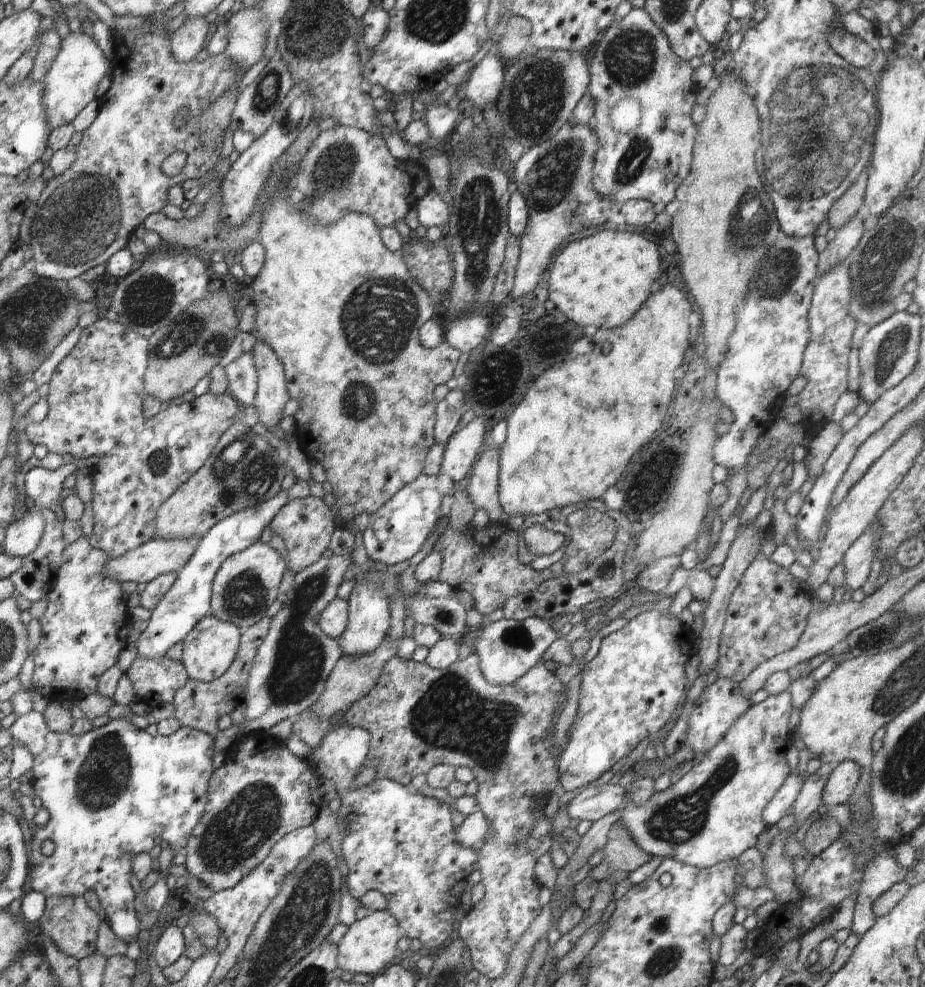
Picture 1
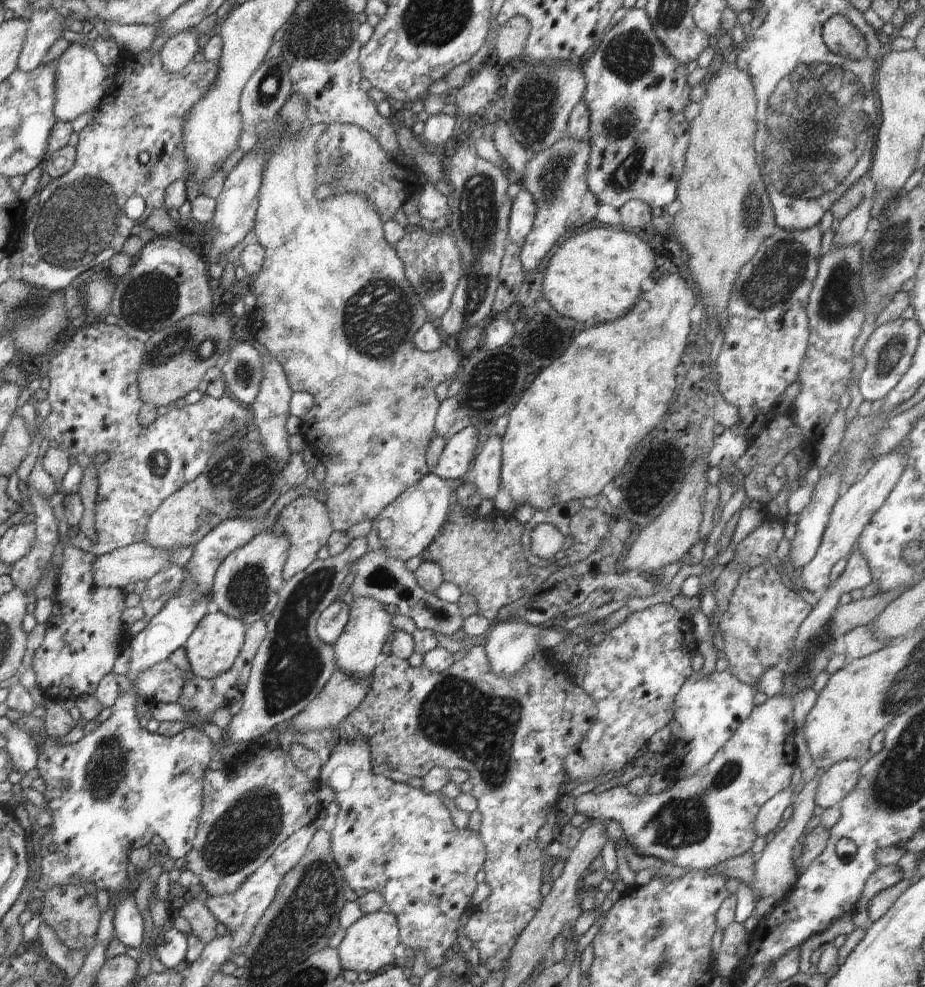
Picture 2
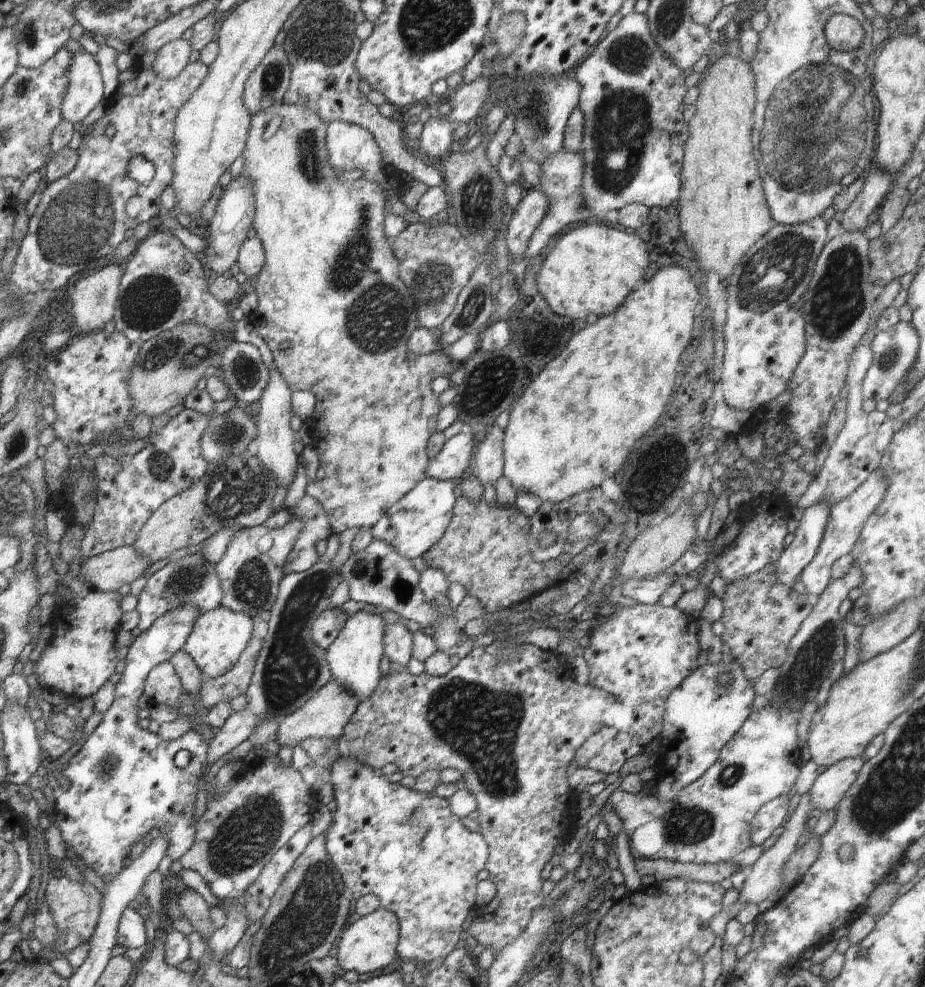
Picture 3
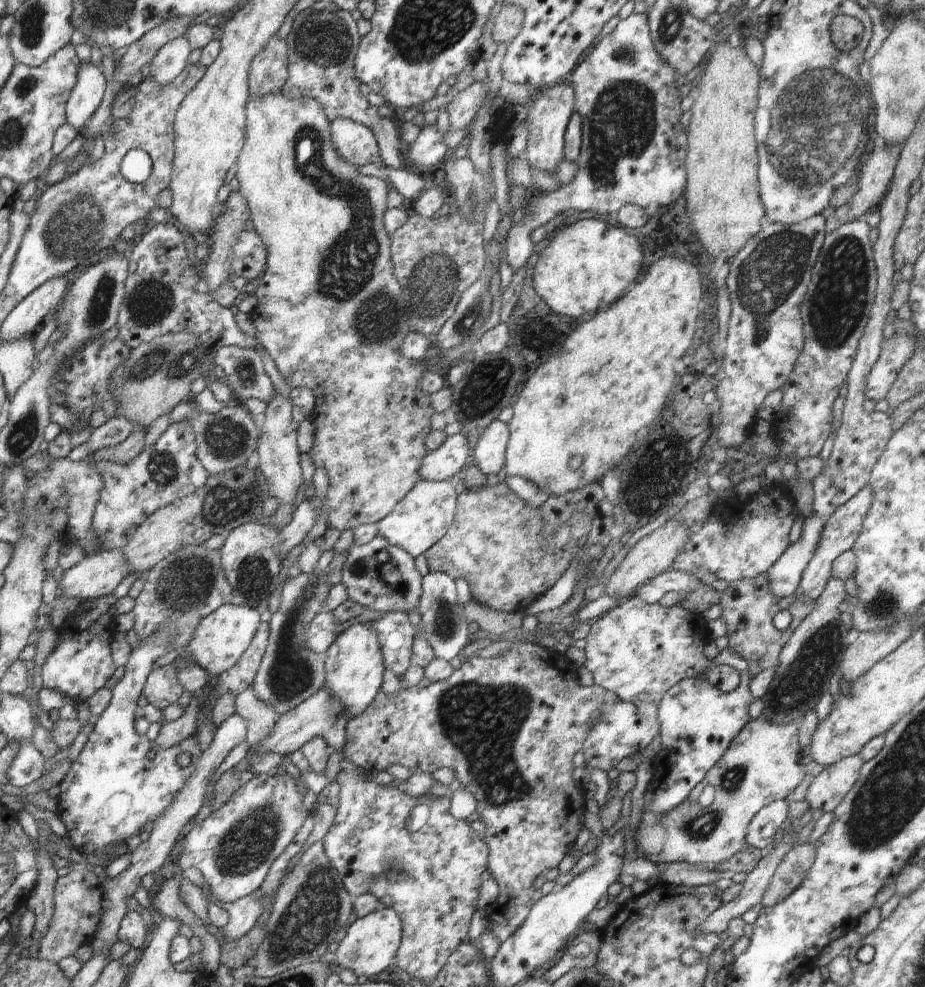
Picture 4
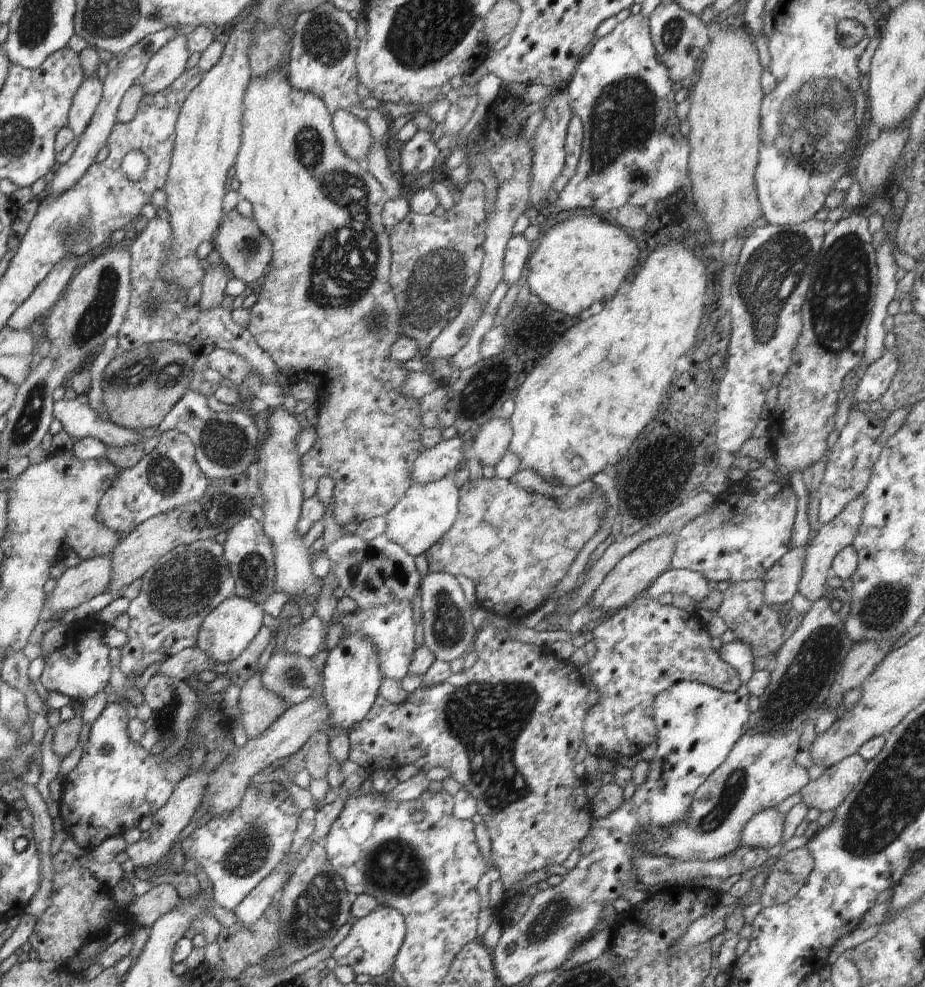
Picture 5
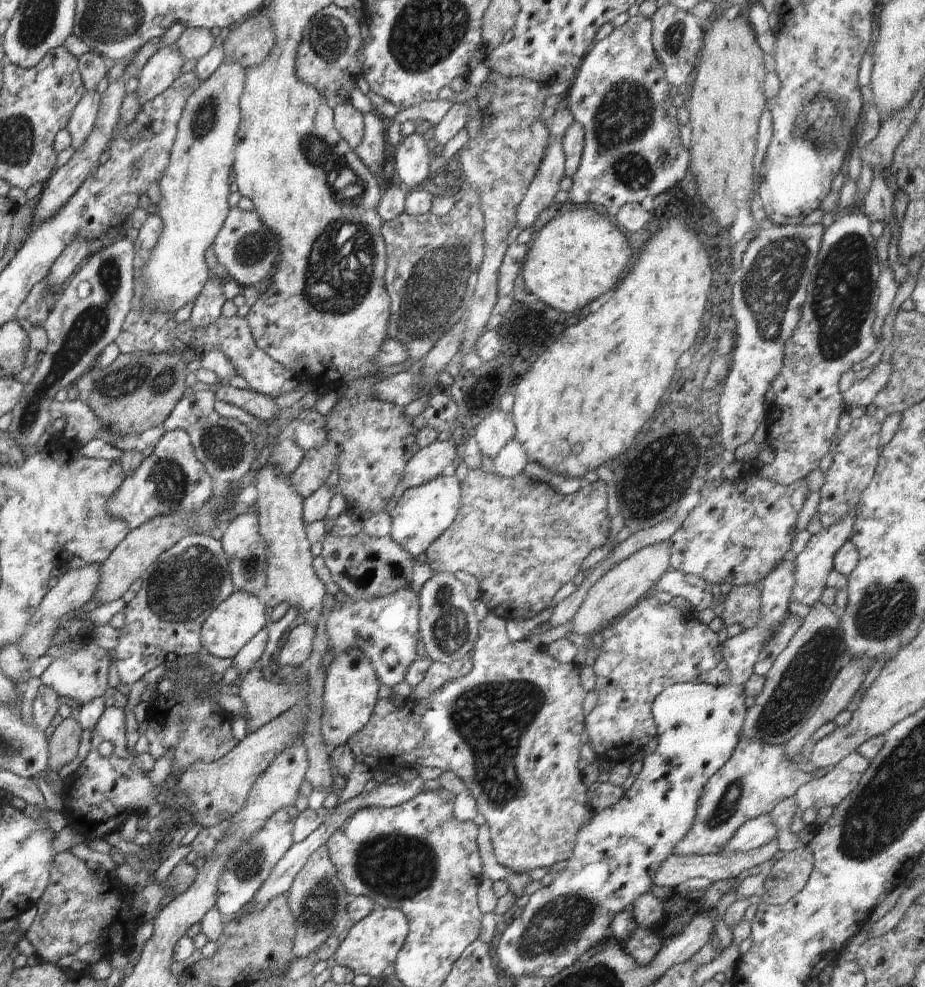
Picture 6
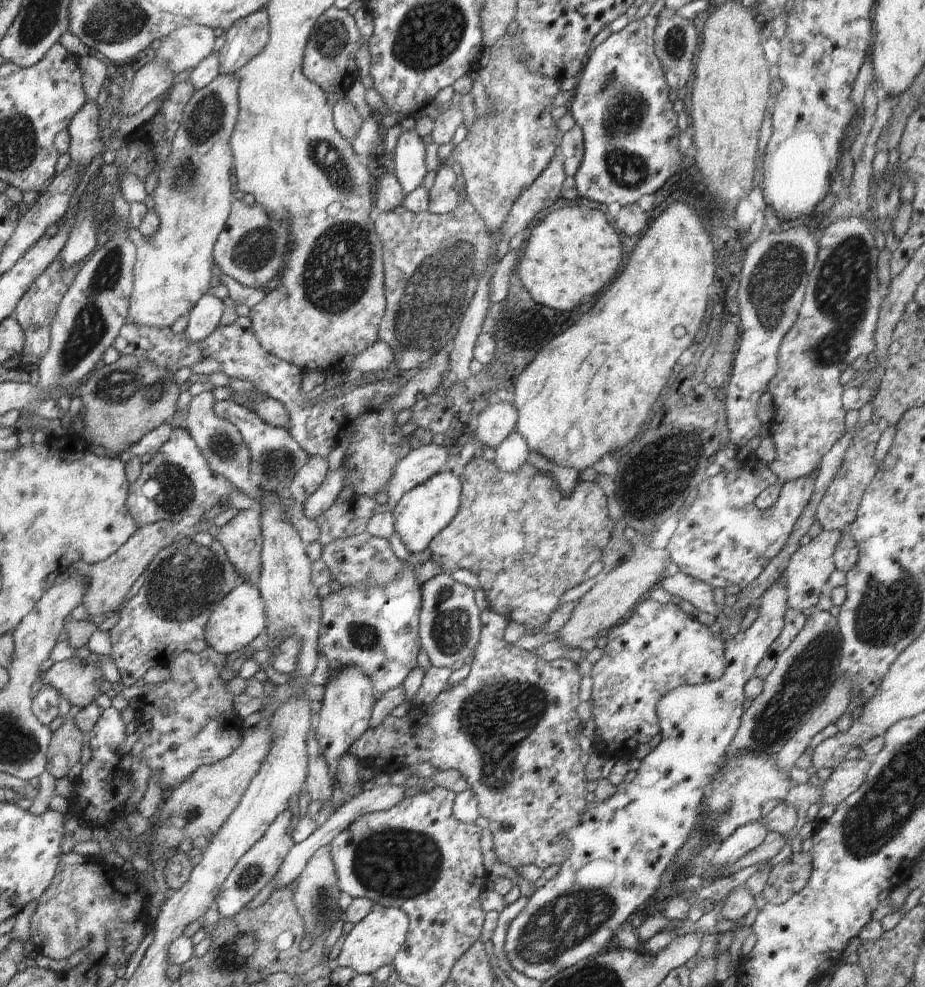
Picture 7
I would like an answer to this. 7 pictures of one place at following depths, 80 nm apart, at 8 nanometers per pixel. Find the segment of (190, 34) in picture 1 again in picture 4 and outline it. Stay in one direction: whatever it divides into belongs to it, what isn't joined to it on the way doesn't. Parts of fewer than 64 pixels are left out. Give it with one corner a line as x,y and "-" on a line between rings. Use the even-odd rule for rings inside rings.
186,36
176,38
160,48
150,63
150,78
158,86
166,86
182,74
188,65
191,48

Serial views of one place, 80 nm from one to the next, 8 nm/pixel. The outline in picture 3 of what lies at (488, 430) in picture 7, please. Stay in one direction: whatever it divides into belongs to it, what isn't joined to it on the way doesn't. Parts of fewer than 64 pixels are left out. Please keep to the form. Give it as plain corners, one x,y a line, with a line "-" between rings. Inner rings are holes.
492,426
492,430
475,448
471,470
484,487
496,485
497,480
503,476
505,434
503,428

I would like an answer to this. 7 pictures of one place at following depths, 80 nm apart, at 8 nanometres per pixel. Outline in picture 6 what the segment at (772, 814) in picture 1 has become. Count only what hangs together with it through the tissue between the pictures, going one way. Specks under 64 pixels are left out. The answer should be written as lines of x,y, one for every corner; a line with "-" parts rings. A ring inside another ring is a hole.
769,814
758,816
752,820
748,820
728,842
722,852
726,854
738,854
738,852
746,852
750,849
761,848
772,842
774,838
778,838
778,830
772,824
772,818

